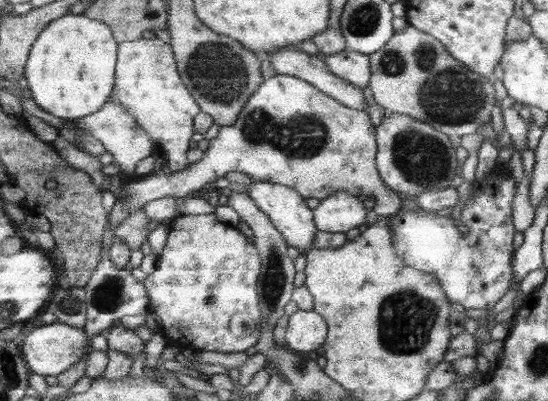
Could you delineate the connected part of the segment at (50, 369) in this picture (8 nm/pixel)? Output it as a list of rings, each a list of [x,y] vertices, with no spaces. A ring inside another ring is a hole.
[[[55,322],[42,327],[31,327],[30,333],[25,337],[20,347],[22,355],[28,365],[29,372],[43,376],[59,376],[63,371],[71,368],[88,355],[91,348],[92,337],[87,336],[84,330],[71,327],[65,323]]]

